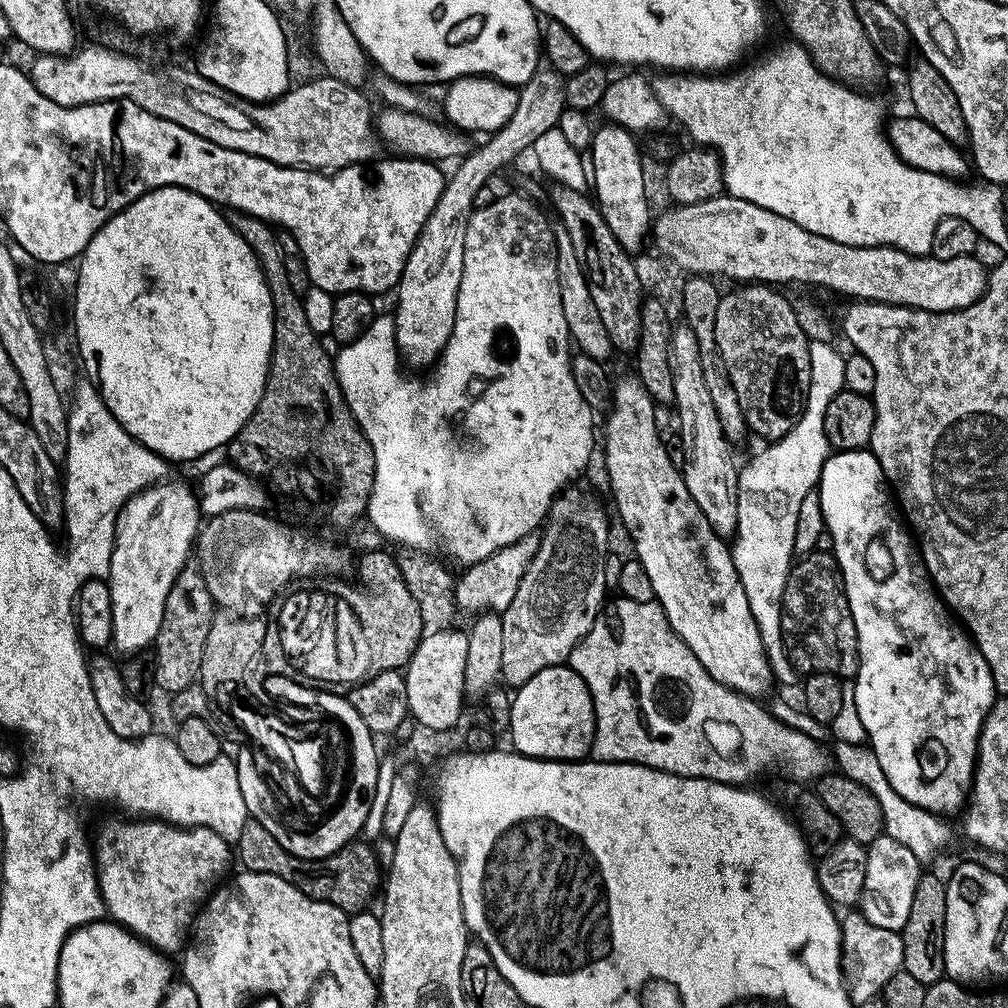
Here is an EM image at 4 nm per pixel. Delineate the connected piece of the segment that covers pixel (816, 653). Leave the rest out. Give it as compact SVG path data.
M817 550L801 555L788 573L784 587L784 631L786 654L797 673L825 672L841 678L855 677L860 669L860 643L844 589L844 579L835 555Z

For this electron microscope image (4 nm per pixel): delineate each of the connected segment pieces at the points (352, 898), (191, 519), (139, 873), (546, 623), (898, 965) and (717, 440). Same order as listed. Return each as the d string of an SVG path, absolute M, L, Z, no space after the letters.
M248 819L242 826L242 834L234 841L234 852L241 860L243 867L250 872L258 874L274 874L278 878L286 878L302 894L306 894L315 900L330 902L338 906L342 911L355 914L367 909L372 900L372 895L379 893L382 888L382 864L376 857L376 852L371 843L357 838L351 844L346 845L332 856L321 860L303 860L294 854L290 854L262 826L257 820Z
M171 480L153 484L137 496L131 496L116 520L116 545L114 554L110 554L106 580L114 610L112 644L123 654L143 652L155 645L164 617L166 594L170 594L170 586L174 586L178 574L189 563L202 527L197 493Z
M155 818L120 819L124 820L112 820L102 825L100 833L94 836L96 881L107 915L123 928L129 928L156 951L179 953L189 939L201 908L229 875L228 863L234 860L233 849L229 841L209 828L181 828Z
M569 486L552 501L552 507L549 508L546 517L547 523L543 525L542 535L540 536L540 545L534 554L534 558L530 562L530 566L524 571L524 577L520 579L518 590L514 594L514 602L510 602L510 606L502 614L504 621L502 622L502 670L500 675L505 685L519 686L530 682L530 678L534 678L534 674L538 674L538 670L546 670L555 664L565 663L568 655L574 650L574 646L579 640L585 636L590 630L590 626L596 621L596 616L606 603L606 595L604 596L604 587L610 584L610 572L604 569L604 559L608 556L608 516L604 513L604 508L591 496L588 492L583 492L577 486Z
M859 910L843 913L840 922L840 963L844 969L844 986L853 1005L877 999L883 993L886 982L904 966L904 938L894 930L874 926Z
M686 326L673 327L670 338L670 375L674 378L674 408L680 419L678 435L684 444L684 481L690 498L698 502L698 510L706 514L706 522L725 538L736 535L738 526L738 464L732 461L733 445L728 442L718 422L718 410L710 402L706 378L702 374L702 360L698 358L698 342Z

